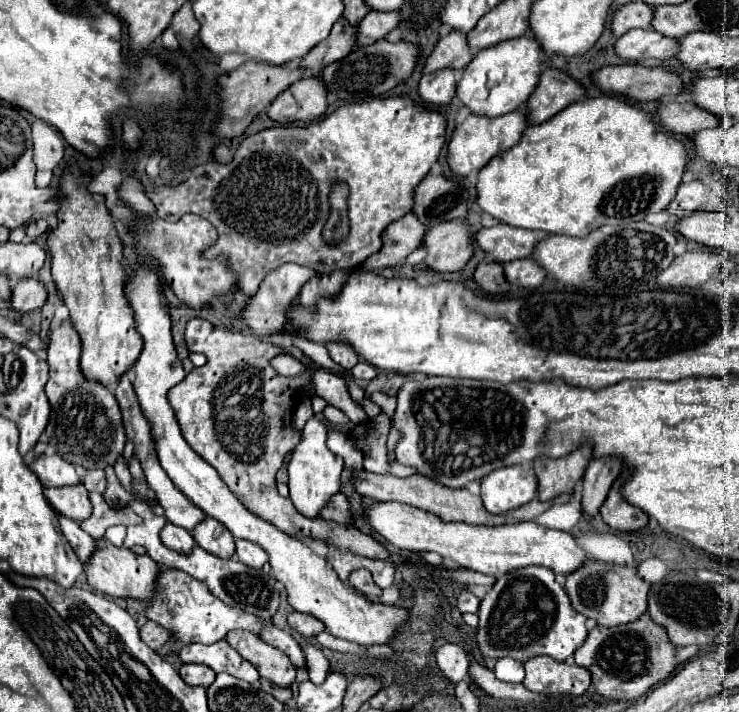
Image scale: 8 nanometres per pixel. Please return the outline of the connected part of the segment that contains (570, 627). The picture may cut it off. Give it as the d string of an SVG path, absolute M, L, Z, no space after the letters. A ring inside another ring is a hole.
M528 565L528 567L520 567L518 571L508 571L506 575L498 577L492 589L486 593L480 605L480 625L478 625L476 641L484 657L494 657L494 659L512 657L524 663L530 657L546 653L548 657L554 657L556 661L568 661L572 653L584 643L586 633L588 633L586 617L572 609L568 593L564 591L562 583L556 579L554 571L550 571L548 567Z

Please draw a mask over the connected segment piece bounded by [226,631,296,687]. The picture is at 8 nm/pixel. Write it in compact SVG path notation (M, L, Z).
M230 631L226 641L236 649L244 659L248 659L260 673L260 677L272 681L278 687L290 687L296 677L296 669L290 663L288 655L276 647L264 643L252 631Z

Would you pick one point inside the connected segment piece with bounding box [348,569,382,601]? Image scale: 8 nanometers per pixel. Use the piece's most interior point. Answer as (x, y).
(361, 580)

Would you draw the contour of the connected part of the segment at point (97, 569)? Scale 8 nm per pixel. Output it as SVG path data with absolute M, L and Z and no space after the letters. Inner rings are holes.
M96 541L96 549L86 561L86 581L96 591L110 597L132 597L144 603L150 603L150 595L154 595L154 575L158 575L158 565L148 555L134 555L126 547L114 547L110 541Z

